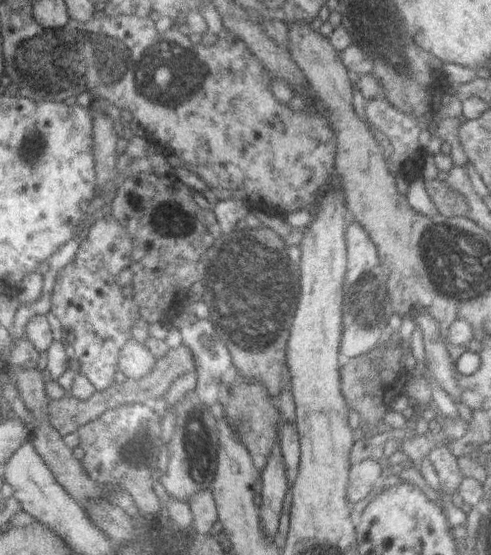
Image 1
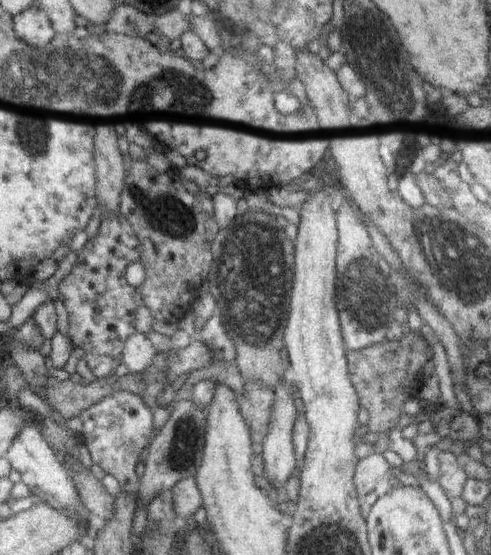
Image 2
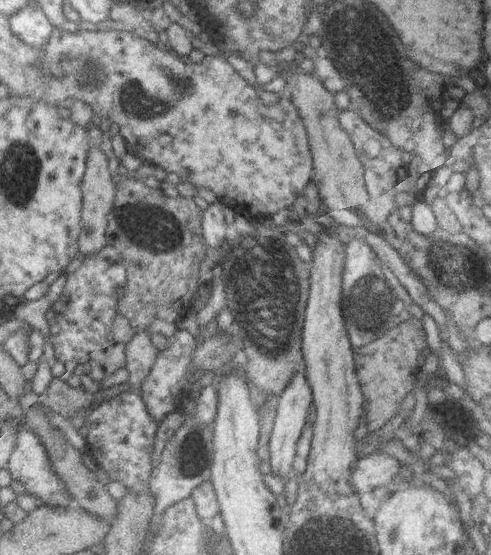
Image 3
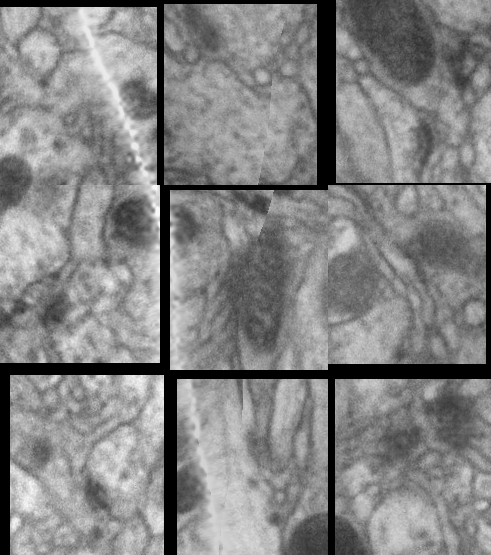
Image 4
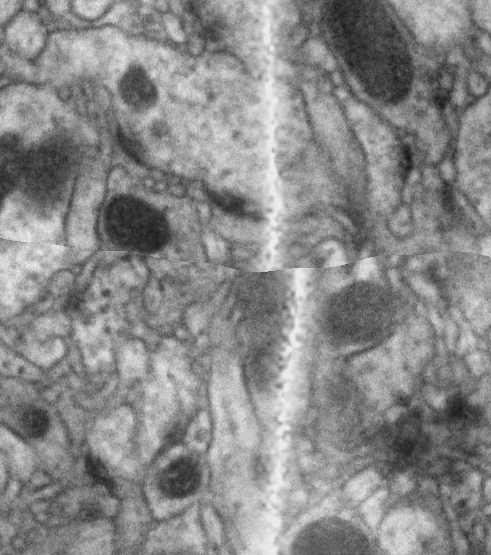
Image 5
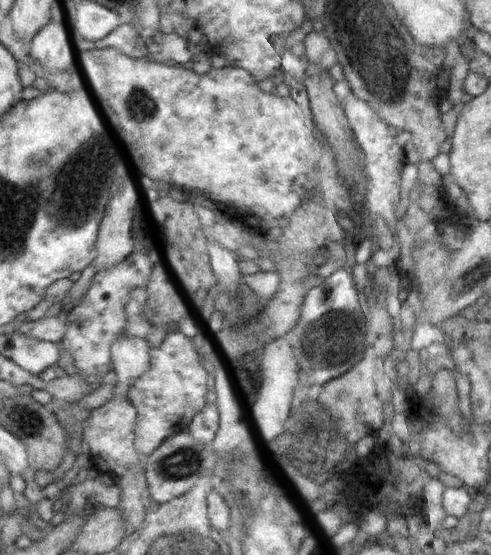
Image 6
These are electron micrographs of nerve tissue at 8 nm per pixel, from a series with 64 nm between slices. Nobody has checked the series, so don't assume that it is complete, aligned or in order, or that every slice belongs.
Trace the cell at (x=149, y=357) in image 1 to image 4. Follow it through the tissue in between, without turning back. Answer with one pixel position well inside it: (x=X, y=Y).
(x=137, y=382)

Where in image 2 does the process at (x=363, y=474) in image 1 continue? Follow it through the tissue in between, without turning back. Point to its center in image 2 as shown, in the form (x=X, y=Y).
(x=370, y=471)

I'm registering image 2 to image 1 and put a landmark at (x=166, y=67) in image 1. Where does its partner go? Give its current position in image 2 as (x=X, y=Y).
(x=165, y=95)

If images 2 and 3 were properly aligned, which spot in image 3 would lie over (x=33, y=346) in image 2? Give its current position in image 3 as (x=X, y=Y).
(x=19, y=366)

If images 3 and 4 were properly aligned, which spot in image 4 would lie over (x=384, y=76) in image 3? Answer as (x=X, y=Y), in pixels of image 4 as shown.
(x=404, y=38)

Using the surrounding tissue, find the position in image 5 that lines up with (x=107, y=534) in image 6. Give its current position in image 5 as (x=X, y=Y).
(x=104, y=544)

